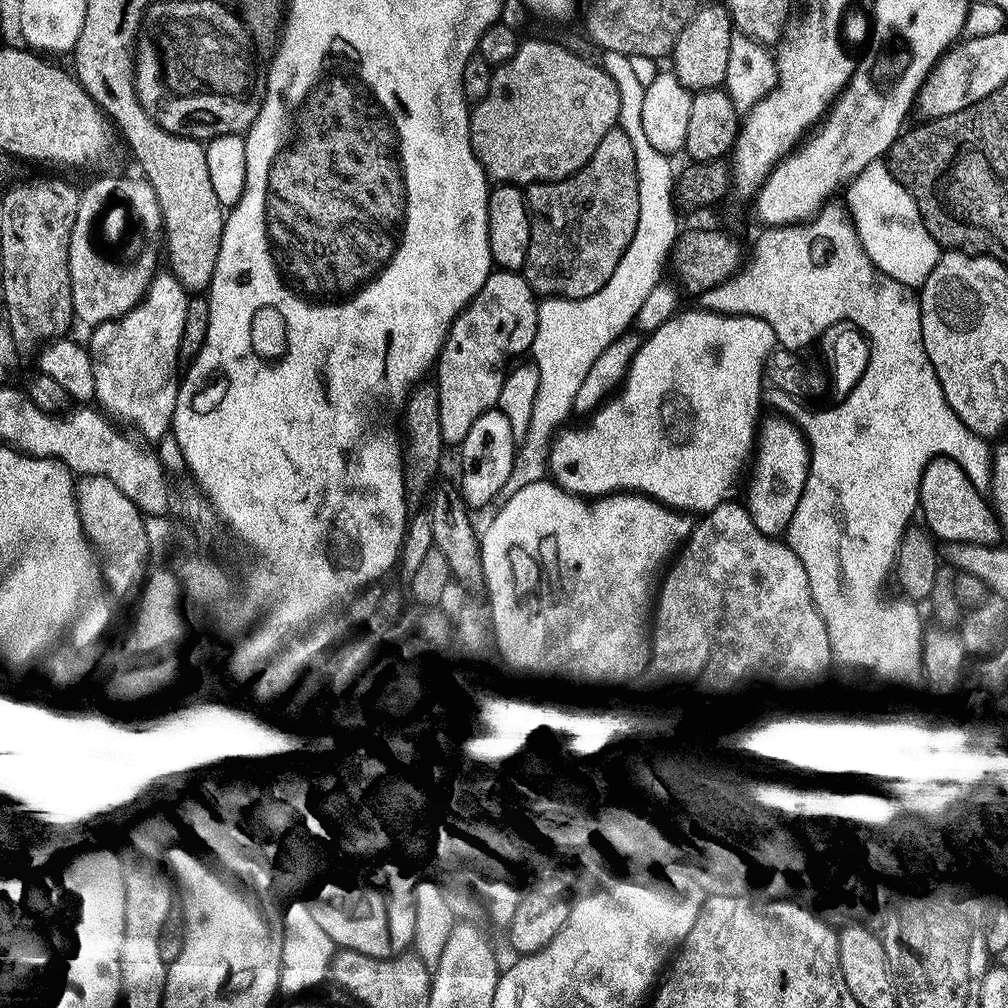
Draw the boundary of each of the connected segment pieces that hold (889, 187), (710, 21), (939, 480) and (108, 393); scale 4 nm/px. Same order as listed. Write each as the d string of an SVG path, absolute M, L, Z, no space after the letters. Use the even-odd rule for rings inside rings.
M883 159L875 160L866 170L856 175L847 185L846 211L856 228L864 253L874 262L880 272L909 286L919 286L934 270L940 260L942 249L936 239L926 230L922 214L914 198L892 177Z
M705 3L686 22L670 55L670 68L675 72L678 82L695 94L707 88L718 88L726 78L726 62L730 62L730 42L734 25L732 14L723 3Z
M936 456L926 466L920 483L919 511L924 512L923 523L931 530L937 541L948 544L999 545L1002 525L996 509L986 501L985 493L979 492L970 482L966 470L949 456Z
M171 274L153 275L147 290L144 291L144 296L133 308L123 316L95 325L91 329L92 337L86 340L88 353L92 357L95 399L99 407L105 413L115 417L117 421L125 420L126 423L133 424L141 432L139 435L145 441L151 440L148 442L160 441L172 427L178 387L176 359L180 356L186 314L190 311L188 300L190 300L189 293L185 292L184 287Z

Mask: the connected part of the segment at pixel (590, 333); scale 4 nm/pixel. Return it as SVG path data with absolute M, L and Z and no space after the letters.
M604 52L602 67L610 78L618 86L618 127L630 137L630 143L634 146L634 166L638 166L638 230L634 230L634 238L630 246L626 246L626 254L618 262L618 270L610 274L610 282L602 286L590 298L581 300L558 300L555 298L544 298L538 304L538 326L534 334L534 342L530 349L530 360L538 374L538 394L534 396L534 410L530 416L530 426L522 434L522 439L518 444L516 461L510 470L510 478L506 478L506 486L502 486L499 494L501 501L514 498L522 486L530 486L530 482L538 482L549 475L548 470L548 449L552 447L552 441L557 432L565 427L568 415L573 415L574 400L577 397L582 382L586 379L586 374L590 371L590 366L594 365L600 353L617 336L629 331L633 327L638 310L642 310L642 302L646 302L646 294L654 290L656 284L661 283L662 276L660 271L664 268L664 263L669 263L672 255L672 246L678 239L678 227L676 228L676 208L677 201L674 199L674 172L672 176L672 164L669 153L658 150L646 138L645 130L642 126L642 98L644 97L645 81L640 80L636 73L633 57L626 54Z

